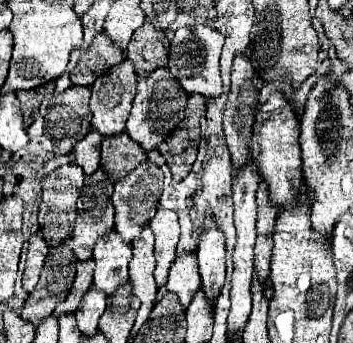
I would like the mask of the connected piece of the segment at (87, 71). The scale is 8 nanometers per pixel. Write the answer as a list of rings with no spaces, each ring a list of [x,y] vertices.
[[[99,32],[71,70],[71,82],[75,86],[91,86],[101,74],[105,74],[105,70],[121,60],[123,50],[117,48],[105,32]]]

